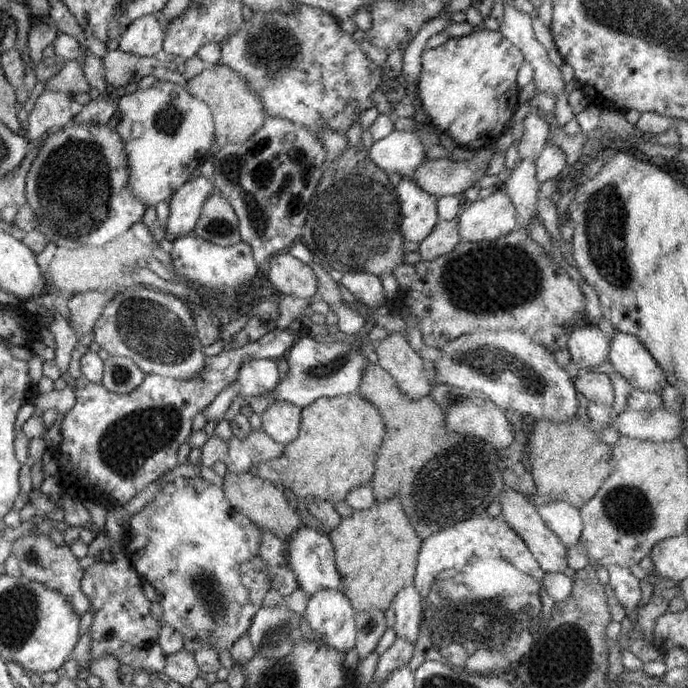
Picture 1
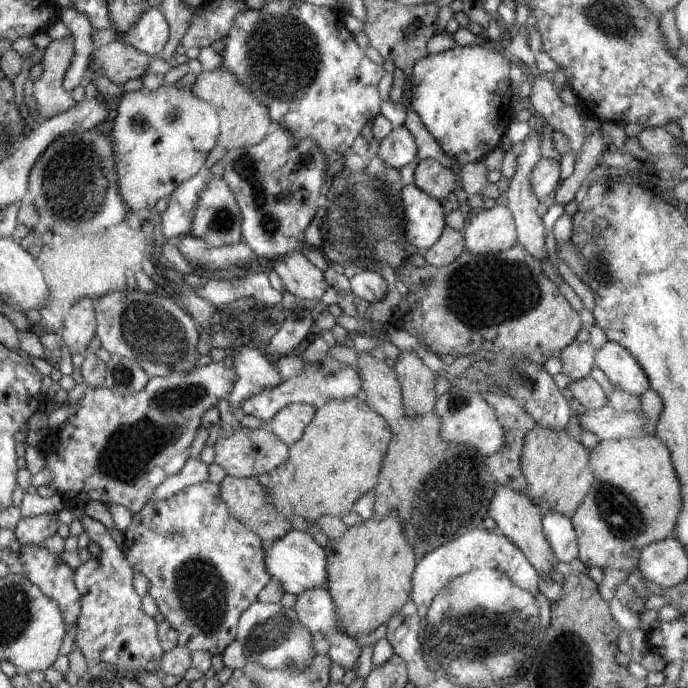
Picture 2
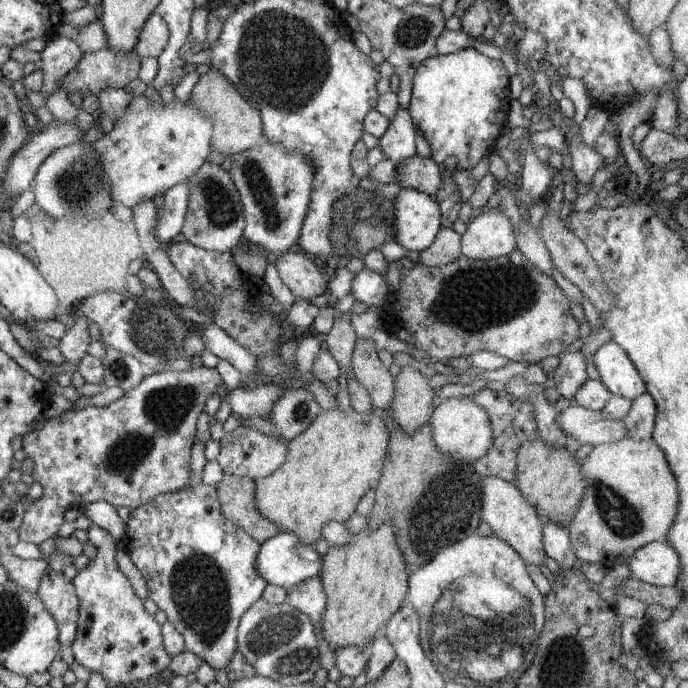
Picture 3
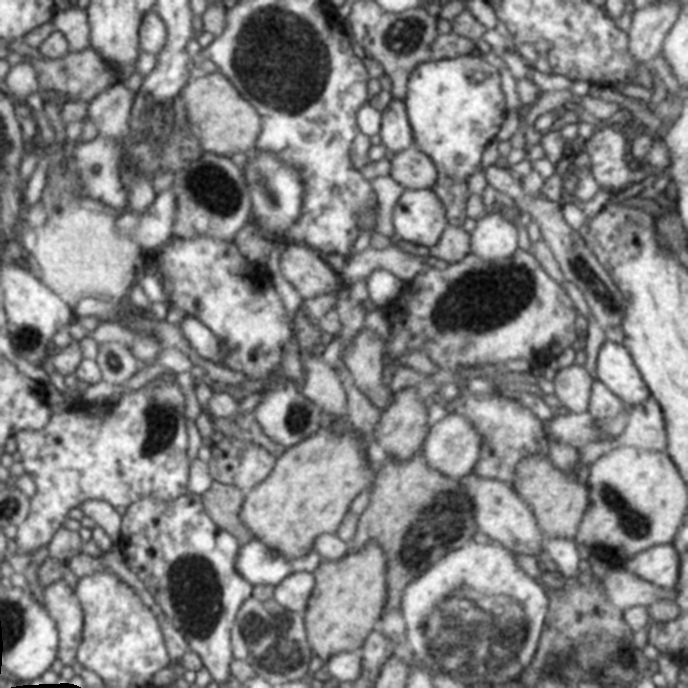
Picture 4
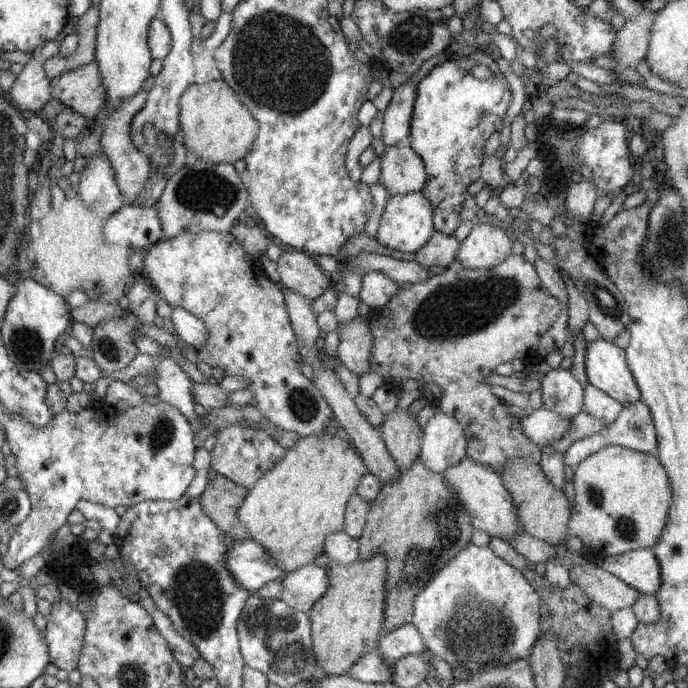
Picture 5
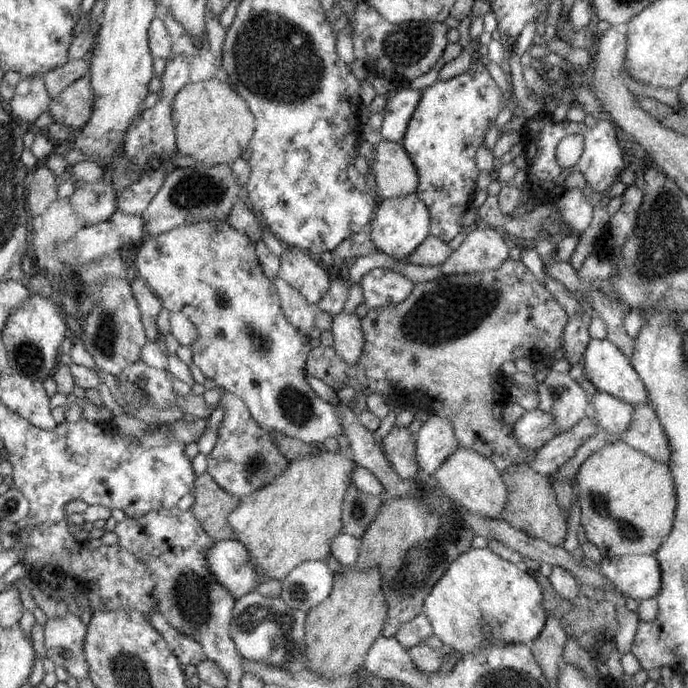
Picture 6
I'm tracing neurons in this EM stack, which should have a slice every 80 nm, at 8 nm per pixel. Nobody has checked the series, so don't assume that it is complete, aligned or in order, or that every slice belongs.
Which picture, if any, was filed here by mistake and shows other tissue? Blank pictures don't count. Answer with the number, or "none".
none

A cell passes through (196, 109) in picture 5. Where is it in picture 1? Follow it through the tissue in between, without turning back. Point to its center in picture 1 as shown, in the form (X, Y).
(237, 112)

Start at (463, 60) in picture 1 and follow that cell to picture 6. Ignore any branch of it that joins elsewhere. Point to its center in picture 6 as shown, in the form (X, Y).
(450, 125)

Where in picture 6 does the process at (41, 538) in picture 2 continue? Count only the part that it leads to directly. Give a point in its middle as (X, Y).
(84, 462)

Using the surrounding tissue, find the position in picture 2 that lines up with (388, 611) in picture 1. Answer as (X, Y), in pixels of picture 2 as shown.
(384, 621)

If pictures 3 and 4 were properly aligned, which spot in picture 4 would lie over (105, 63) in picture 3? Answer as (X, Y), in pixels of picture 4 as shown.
(97, 56)

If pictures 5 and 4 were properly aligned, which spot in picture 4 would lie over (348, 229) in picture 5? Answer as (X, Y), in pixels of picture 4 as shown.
(357, 223)

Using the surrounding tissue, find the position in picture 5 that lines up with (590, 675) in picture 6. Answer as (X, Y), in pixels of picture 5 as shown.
(585, 673)

